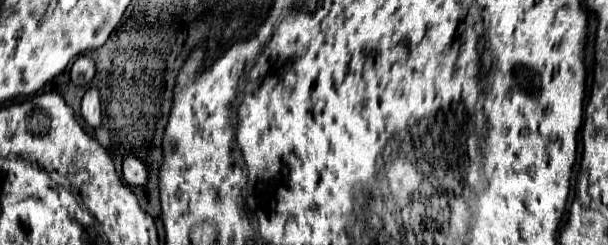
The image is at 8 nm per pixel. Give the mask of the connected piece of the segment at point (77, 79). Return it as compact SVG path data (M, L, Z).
M79 56L71 66L71 82L75 86L87 86L95 74L95 64L87 56Z

